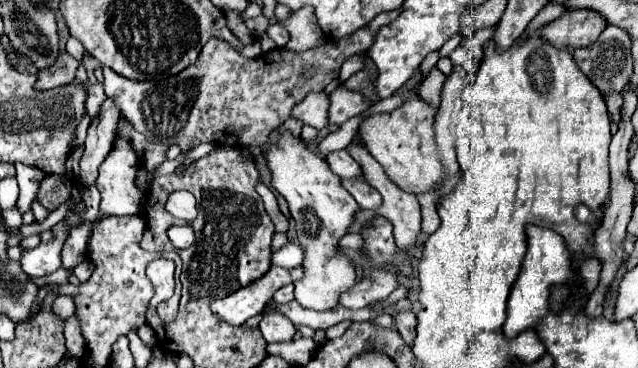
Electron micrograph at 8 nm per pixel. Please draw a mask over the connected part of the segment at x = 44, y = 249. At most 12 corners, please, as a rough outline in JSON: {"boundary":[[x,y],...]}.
{"boundary":[[65,224],[53,242],[23,252],[21,266],[33,278],[61,268]]}

